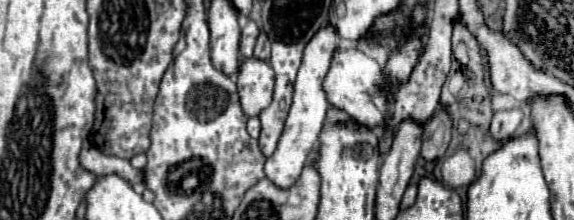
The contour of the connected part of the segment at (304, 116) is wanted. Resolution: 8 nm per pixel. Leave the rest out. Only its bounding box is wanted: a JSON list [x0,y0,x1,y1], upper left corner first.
[264,26,340,188]

